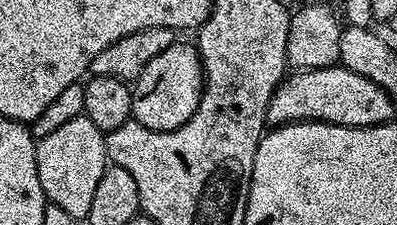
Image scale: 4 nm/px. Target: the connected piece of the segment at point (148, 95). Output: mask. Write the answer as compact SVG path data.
M174 41L170 47L163 49L159 57L147 61L147 69L139 73L139 77L132 84L133 113L132 118L152 131L174 131L179 129L195 113L201 100L201 92L205 90L205 70L201 67L201 54L192 42L181 43Z

